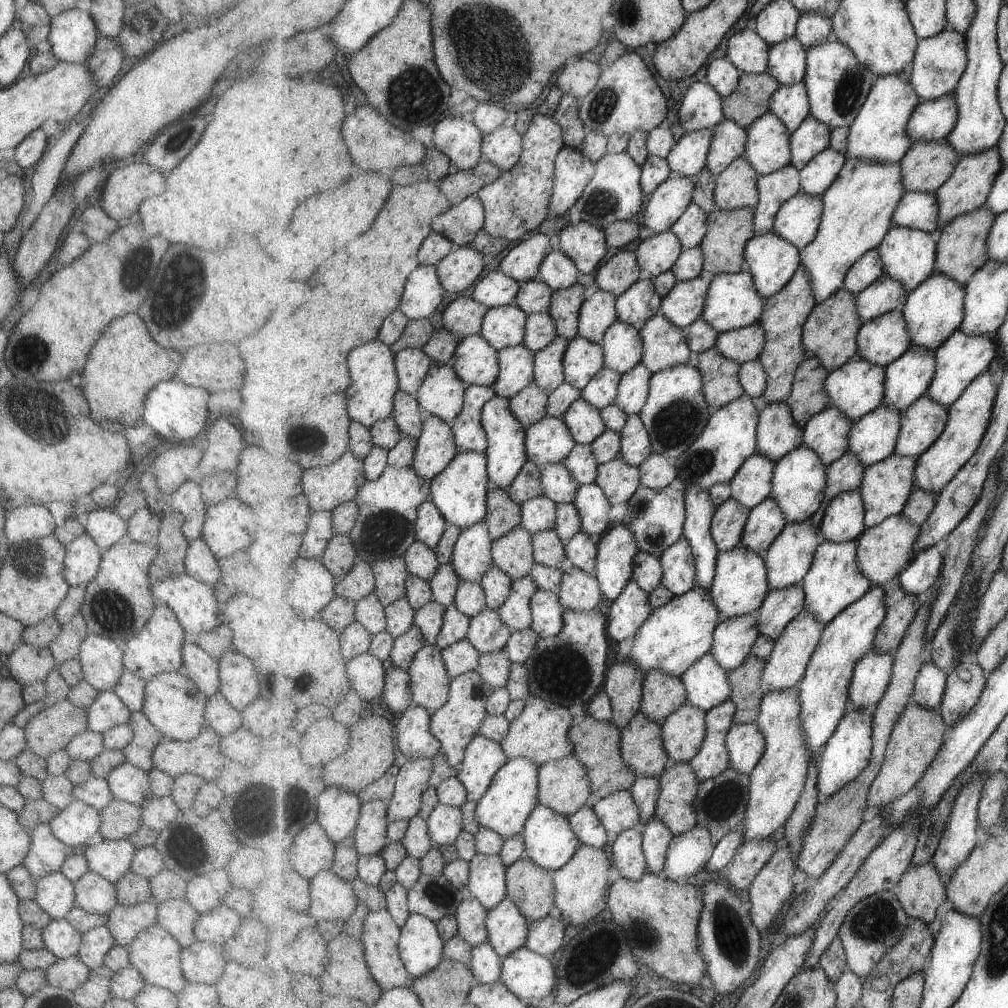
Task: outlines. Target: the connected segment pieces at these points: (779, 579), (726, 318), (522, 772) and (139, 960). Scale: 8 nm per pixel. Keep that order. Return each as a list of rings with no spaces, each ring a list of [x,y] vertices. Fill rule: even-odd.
[[[813,519],[787,523],[776,542],[765,553],[769,569],[770,590],[801,584],[809,571],[812,570],[816,559],[816,550],[825,541],[821,524],[816,523]]]
[[[746,269],[738,273],[721,273],[712,280],[703,317],[720,333],[742,329],[760,322],[764,316],[766,300],[758,291],[752,272]]]
[[[515,757],[496,774],[492,786],[478,801],[476,813],[483,827],[501,833],[504,838],[521,835],[540,801],[540,766],[529,757]]]
[[[155,924],[138,932],[135,939],[125,945],[129,966],[144,976],[149,985],[163,986],[171,992],[179,992],[187,980],[179,970],[179,950],[169,932]]]

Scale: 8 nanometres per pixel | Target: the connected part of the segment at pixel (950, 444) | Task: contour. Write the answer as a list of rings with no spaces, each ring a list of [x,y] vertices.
[[[985,371],[967,387],[959,400],[948,407],[949,420],[944,434],[925,454],[918,458],[916,490],[912,492],[908,506],[904,508],[903,512],[913,524],[921,526],[932,515],[938,503],[939,492],[947,487],[965,464],[976,455],[981,443],[984,442],[989,423],[992,422],[998,392],[999,386],[995,384],[993,374]]]

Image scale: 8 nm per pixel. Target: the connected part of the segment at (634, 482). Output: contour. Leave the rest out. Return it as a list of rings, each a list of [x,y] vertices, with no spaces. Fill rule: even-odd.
[[[621,456],[600,464],[598,469],[599,476],[596,482],[605,489],[613,506],[630,501],[640,490],[642,485],[640,468],[628,463]]]

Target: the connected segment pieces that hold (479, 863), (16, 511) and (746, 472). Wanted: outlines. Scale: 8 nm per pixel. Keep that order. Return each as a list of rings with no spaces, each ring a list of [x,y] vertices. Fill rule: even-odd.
[[[477,853],[470,861],[467,895],[480,900],[489,910],[499,906],[508,896],[508,868],[499,855]]]
[[[22,504],[4,513],[4,537],[10,547],[40,539],[55,528],[51,514],[42,505]]]
[[[755,451],[730,480],[732,497],[747,508],[755,508],[772,496],[776,462],[761,451]]]

